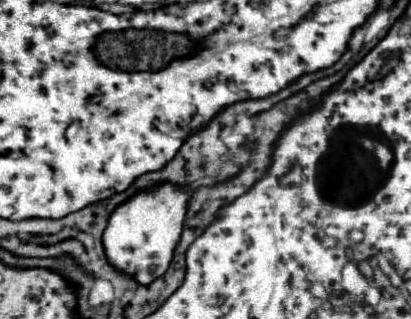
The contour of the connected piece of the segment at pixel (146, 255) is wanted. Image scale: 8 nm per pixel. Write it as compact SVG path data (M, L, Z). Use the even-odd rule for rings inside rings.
M162 185L162 189L150 189L150 193L138 193L138 197L132 197L126 201L126 205L118 205L118 209L110 215L108 227L102 235L108 263L140 285L150 285L162 277L172 261L174 247L178 245L186 205L188 193L178 189L178 185Z

